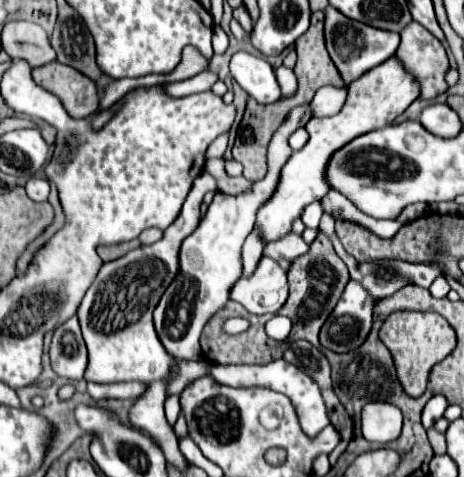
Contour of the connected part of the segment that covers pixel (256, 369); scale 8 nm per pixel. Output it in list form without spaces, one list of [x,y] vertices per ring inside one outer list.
[[[284,359],[266,363],[266,365],[212,365],[212,377],[222,383],[222,385],[230,385],[230,387],[268,387],[272,391],[284,393],[286,397],[290,397],[290,401],[294,403],[294,409],[298,413],[302,431],[308,437],[316,437],[324,427],[330,425],[330,417],[328,417],[328,409],[326,403],[322,401],[322,393],[320,387],[314,379],[310,379],[304,371],[300,371],[298,367],[286,363]]]

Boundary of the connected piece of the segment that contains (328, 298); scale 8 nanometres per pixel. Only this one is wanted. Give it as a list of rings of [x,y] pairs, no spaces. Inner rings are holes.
[[[320,233],[316,241],[310,245],[310,251],[304,257],[298,257],[290,271],[288,271],[288,283],[290,283],[290,297],[286,305],[280,309],[280,315],[288,315],[294,321],[292,337],[290,341],[306,339],[314,347],[320,347],[318,333],[328,315],[332,313],[332,307],[342,297],[342,289],[348,285],[348,269],[344,261],[336,255],[330,239]]]

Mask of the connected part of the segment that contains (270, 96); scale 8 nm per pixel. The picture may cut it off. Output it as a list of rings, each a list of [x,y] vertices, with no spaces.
[[[238,51],[230,61],[230,73],[238,85],[260,104],[270,104],[282,97],[272,65],[264,57]]]

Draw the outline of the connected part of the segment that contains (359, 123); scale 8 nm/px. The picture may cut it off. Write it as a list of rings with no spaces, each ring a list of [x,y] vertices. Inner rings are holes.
[[[394,55],[394,57],[386,59],[382,65],[366,71],[360,79],[356,79],[348,85],[348,99],[336,115],[312,117],[306,123],[310,141],[300,151],[290,155],[290,159],[282,167],[280,181],[276,185],[274,195],[258,209],[254,229],[258,231],[260,239],[264,243],[270,243],[270,241],[278,241],[286,233],[290,233],[292,223],[296,219],[302,219],[304,209],[314,201],[322,201],[322,197],[330,191],[330,187],[324,179],[324,169],[326,169],[330,155],[336,149],[340,149],[342,145],[346,145],[348,141],[392,123],[400,113],[404,113],[408,109],[408,105],[418,95],[420,95],[418,79],[412,73],[408,73],[404,69],[404,65],[400,63],[400,59]]]

